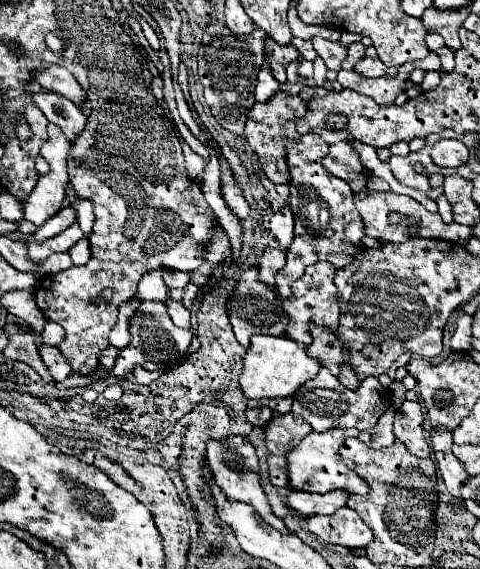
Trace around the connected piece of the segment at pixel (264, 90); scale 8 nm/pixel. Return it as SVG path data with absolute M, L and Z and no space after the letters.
M264 57L264 63L260 67L258 73L258 85L256 85L256 101L266 101L272 93L276 93L280 89L280 83L274 79L272 69L268 67L268 57Z

